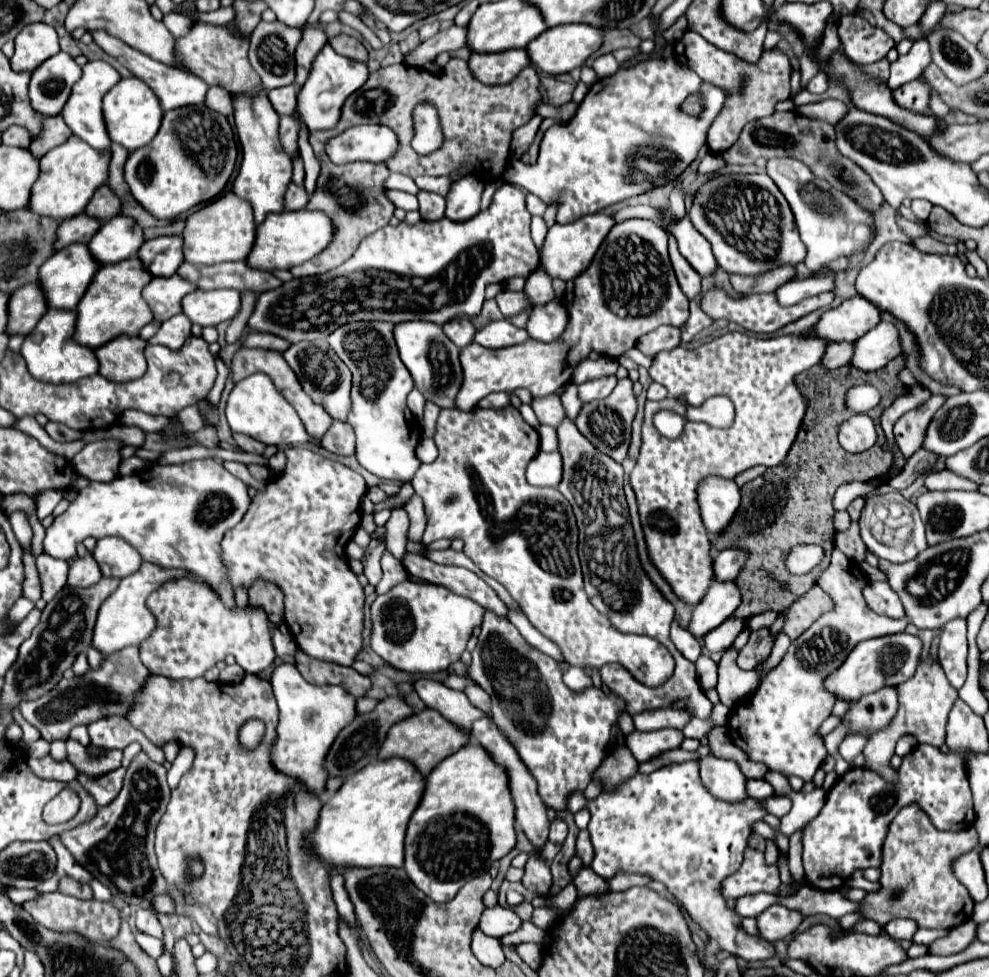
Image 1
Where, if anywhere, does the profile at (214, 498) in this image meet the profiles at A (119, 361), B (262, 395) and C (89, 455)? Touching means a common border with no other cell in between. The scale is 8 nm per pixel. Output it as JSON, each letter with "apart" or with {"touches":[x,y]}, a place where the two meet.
{"A":"apart","B":"apart","C":{"touches":[105,481]}}

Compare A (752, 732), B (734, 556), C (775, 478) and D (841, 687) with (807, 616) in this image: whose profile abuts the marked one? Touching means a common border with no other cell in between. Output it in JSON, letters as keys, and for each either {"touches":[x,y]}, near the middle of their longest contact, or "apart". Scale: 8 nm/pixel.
{"A":{"touches":[819,616]},"B":"apart","C":{"touches":[802,595]},"D":"apart"}

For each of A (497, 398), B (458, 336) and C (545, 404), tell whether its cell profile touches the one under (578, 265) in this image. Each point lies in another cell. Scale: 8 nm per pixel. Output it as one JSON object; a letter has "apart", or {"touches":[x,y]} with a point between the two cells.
{"A":"apart","B":"apart","C":"apart"}

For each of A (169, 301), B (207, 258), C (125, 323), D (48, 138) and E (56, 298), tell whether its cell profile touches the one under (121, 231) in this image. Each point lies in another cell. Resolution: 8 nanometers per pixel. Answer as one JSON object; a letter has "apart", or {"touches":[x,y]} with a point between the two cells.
{"A":"apart","B":"apart","C":{"touches":[119,260]},"D":"apart","E":{"touches":[91,255]}}

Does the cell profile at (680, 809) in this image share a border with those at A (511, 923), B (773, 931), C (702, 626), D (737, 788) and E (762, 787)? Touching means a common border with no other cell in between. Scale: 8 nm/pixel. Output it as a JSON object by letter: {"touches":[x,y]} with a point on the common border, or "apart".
{"A":"apart","B":{"touches":[764,938]},"C":"apart","D":{"touches":[710,792]},"E":{"touches":[756,798]}}

